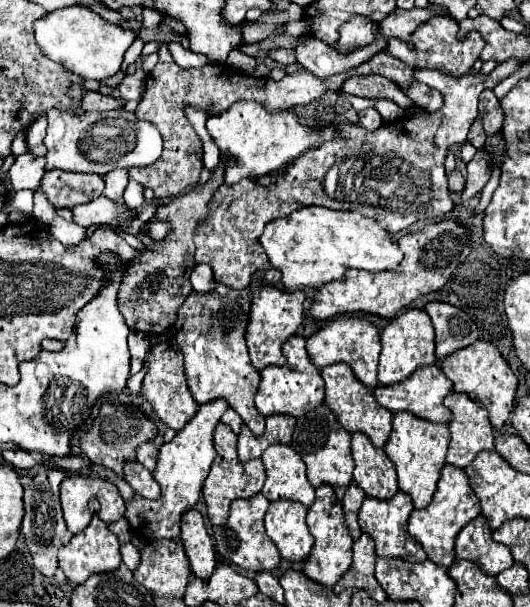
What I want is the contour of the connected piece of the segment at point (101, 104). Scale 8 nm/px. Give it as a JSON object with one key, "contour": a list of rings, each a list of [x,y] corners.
{"contour":[[[87,91],[81,101],[81,109],[85,111],[109,111],[109,109],[117,109],[123,105],[125,105],[125,99],[115,99],[99,91]]]}

